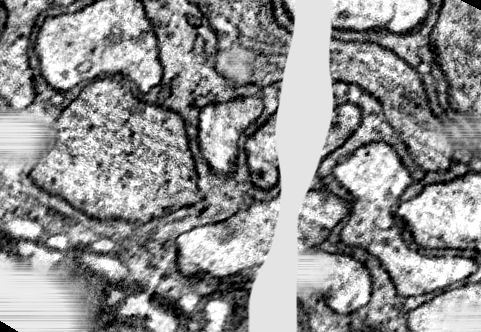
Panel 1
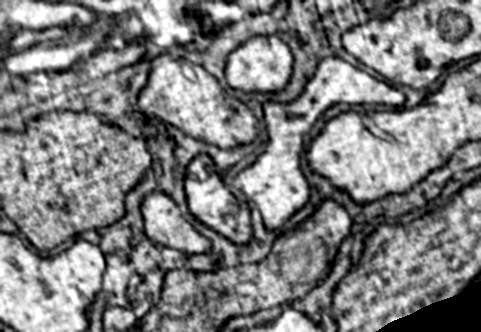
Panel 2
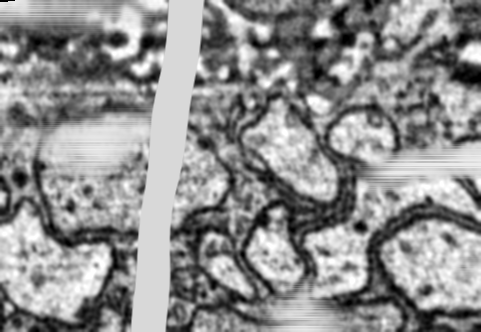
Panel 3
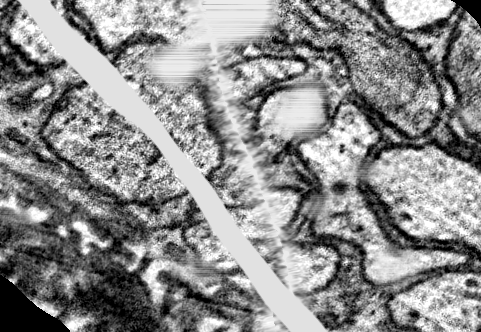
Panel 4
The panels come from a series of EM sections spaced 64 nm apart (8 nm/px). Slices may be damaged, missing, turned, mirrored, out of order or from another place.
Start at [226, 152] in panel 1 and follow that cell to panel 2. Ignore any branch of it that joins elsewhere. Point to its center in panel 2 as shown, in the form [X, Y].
[163, 224]

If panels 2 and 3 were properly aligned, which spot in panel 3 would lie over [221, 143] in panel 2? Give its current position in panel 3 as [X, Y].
[305, 196]

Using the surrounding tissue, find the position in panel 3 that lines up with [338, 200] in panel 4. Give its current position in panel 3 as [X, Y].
[364, 216]

